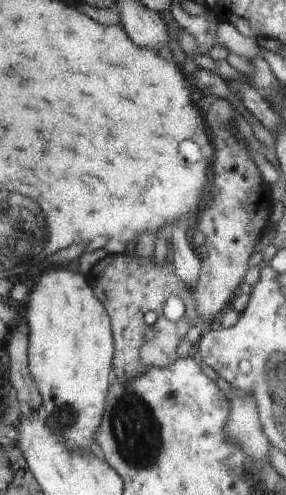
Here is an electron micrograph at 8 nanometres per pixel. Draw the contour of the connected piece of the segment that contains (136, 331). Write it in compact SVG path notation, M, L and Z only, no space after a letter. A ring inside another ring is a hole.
M133 247L127 255L111 254L93 266L89 277L93 281L93 294L105 301L109 318L113 317L112 333L117 333L117 378L123 385L143 376L148 368L157 365L165 368L177 360L177 345L191 327L191 321L199 322L194 305L193 290L185 286L174 273L172 263L167 259L157 264L154 256L139 257ZM171 295L179 296L185 304L185 314L175 322L163 315L162 308Z

